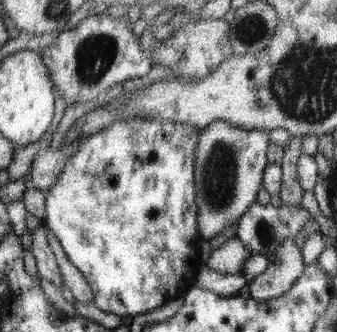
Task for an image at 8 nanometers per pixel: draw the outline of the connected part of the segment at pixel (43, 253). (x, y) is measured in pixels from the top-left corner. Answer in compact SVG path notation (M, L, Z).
M40 220L38 229L32 234L33 241L29 250L32 251L36 259L38 277L49 280L61 291L64 279L62 278L57 258L48 244L48 228L45 225L44 220Z

